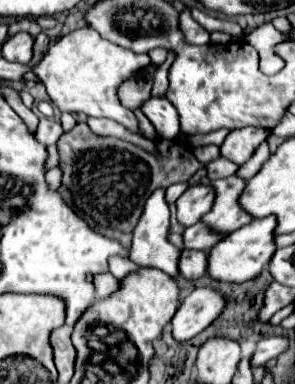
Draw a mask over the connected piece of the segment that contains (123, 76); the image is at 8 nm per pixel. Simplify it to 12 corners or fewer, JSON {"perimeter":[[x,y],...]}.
{"perimeter":[[83,26],[31,68],[61,112],[141,134],[117,90],[150,63]]}

